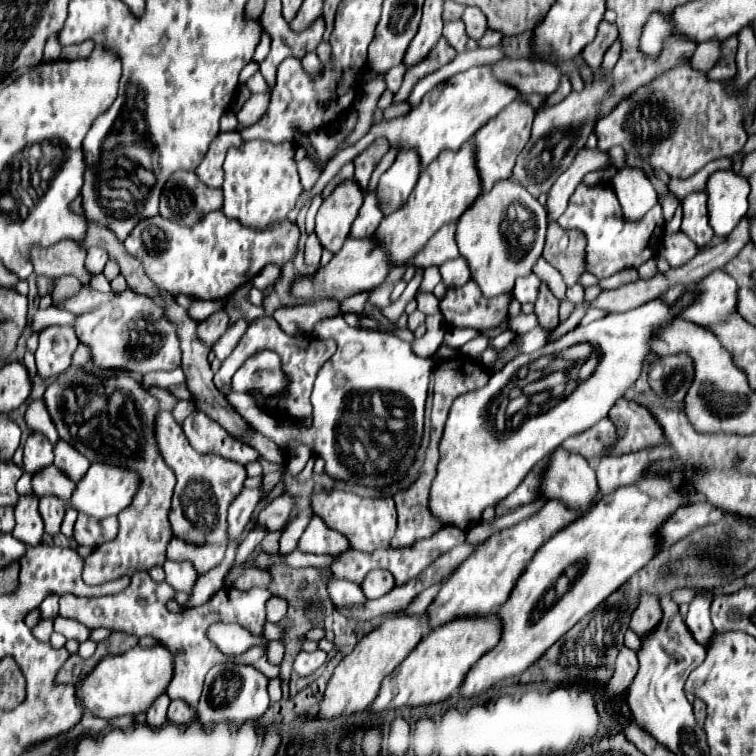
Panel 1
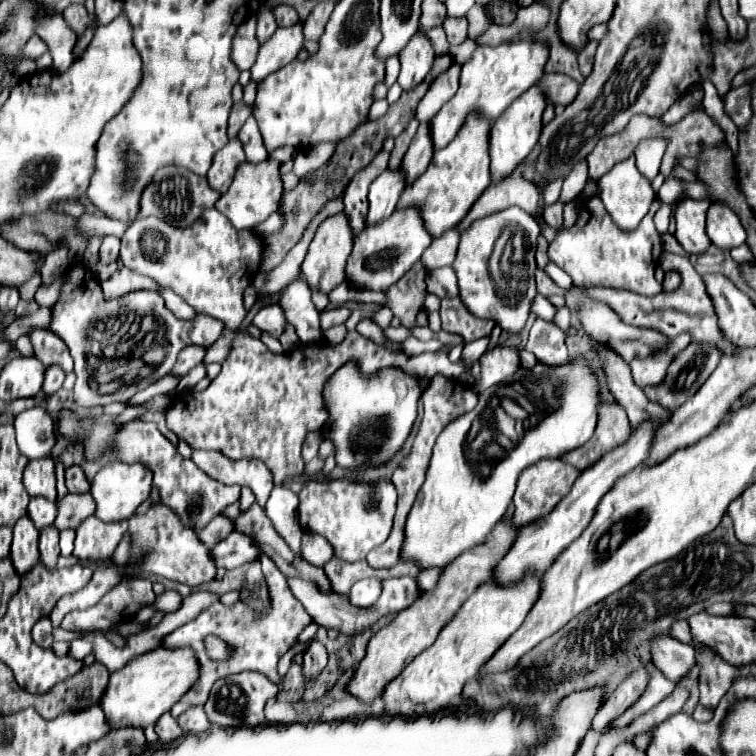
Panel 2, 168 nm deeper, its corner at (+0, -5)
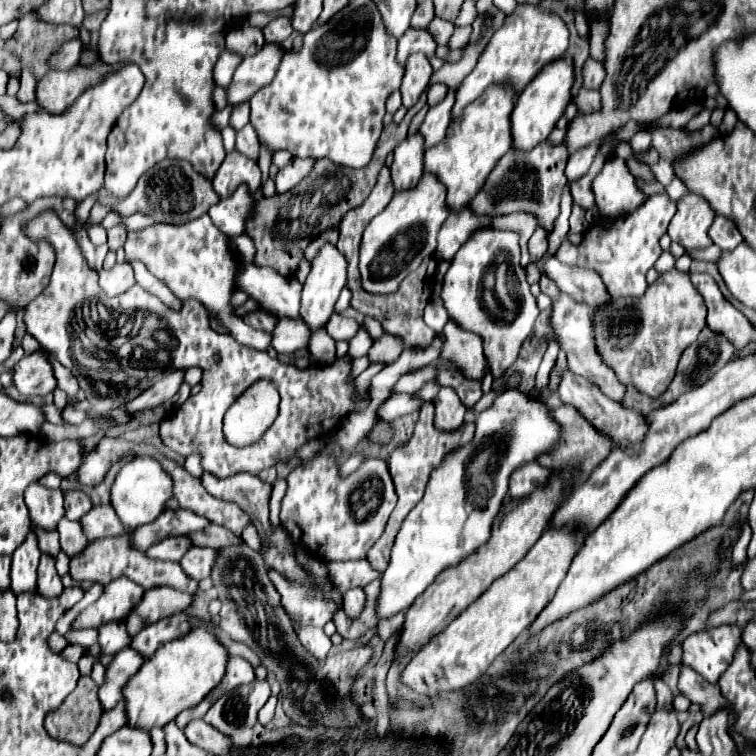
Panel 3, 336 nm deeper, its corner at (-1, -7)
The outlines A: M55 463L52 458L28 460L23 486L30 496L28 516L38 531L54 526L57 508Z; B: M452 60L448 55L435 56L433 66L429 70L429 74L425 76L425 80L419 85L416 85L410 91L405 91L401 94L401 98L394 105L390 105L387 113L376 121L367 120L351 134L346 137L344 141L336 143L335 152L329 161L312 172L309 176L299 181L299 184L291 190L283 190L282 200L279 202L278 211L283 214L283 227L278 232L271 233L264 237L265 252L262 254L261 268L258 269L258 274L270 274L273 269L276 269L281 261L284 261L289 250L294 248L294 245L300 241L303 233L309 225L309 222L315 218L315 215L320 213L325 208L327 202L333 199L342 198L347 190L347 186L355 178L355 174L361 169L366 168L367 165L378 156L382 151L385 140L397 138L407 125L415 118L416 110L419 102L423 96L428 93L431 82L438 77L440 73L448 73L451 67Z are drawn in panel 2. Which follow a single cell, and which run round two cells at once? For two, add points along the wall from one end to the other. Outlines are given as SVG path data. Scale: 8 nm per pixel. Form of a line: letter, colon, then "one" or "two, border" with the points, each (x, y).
A: two, border (30, 497), (42, 496), (55, 502)
B: one

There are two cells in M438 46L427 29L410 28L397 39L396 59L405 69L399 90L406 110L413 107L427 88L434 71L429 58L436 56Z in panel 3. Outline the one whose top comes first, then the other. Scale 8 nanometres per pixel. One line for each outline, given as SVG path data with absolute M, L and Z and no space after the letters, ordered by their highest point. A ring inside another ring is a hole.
M410 28L400 39L397 39L398 63L405 66L408 56L421 52L426 57L436 56L438 43L427 29Z
M421 52L408 56L404 66L404 74L399 87L401 100L406 110L418 101L422 93L427 88L432 72L432 64L429 57Z

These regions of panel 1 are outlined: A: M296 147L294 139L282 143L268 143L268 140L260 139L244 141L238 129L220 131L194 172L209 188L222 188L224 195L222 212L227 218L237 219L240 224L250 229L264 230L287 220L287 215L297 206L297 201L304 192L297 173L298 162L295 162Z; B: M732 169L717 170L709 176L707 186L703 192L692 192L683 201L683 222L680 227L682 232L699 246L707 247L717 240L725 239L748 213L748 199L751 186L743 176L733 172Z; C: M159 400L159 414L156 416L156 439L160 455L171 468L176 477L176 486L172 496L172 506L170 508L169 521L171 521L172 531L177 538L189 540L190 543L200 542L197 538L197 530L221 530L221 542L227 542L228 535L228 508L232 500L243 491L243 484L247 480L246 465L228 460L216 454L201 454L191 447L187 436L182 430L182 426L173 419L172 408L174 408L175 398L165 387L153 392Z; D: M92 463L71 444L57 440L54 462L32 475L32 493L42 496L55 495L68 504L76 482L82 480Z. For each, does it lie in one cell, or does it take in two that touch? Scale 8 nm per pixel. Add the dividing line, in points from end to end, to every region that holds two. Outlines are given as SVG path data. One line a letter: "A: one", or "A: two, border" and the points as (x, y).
A: two, border (244, 141), (232, 146), (226, 152), (223, 161), (222, 187)
B: two, border (704, 191), (707, 197), (707, 218), (710, 228), (716, 237)
C: one
D: two, border (52, 464), (64, 473), (75, 482)

